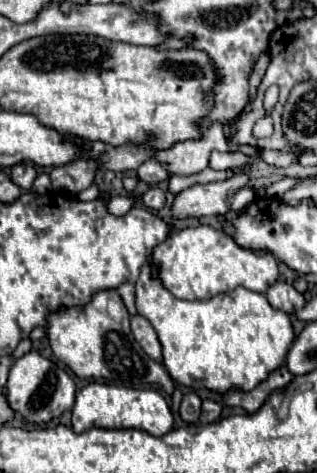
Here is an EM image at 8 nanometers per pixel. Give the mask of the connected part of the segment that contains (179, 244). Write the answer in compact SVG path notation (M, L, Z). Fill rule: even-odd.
M213 226L183 228L181 232L171 234L165 242L153 248L151 260L159 264L157 276L163 286L183 300L207 300L221 292L231 292L237 286L265 294L279 278L277 260L271 252L259 254L241 248L231 234L215 230Z

